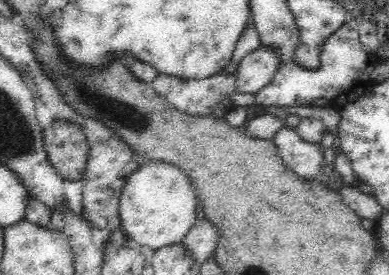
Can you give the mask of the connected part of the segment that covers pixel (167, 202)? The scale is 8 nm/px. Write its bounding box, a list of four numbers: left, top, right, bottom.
[119,161,199,251]

